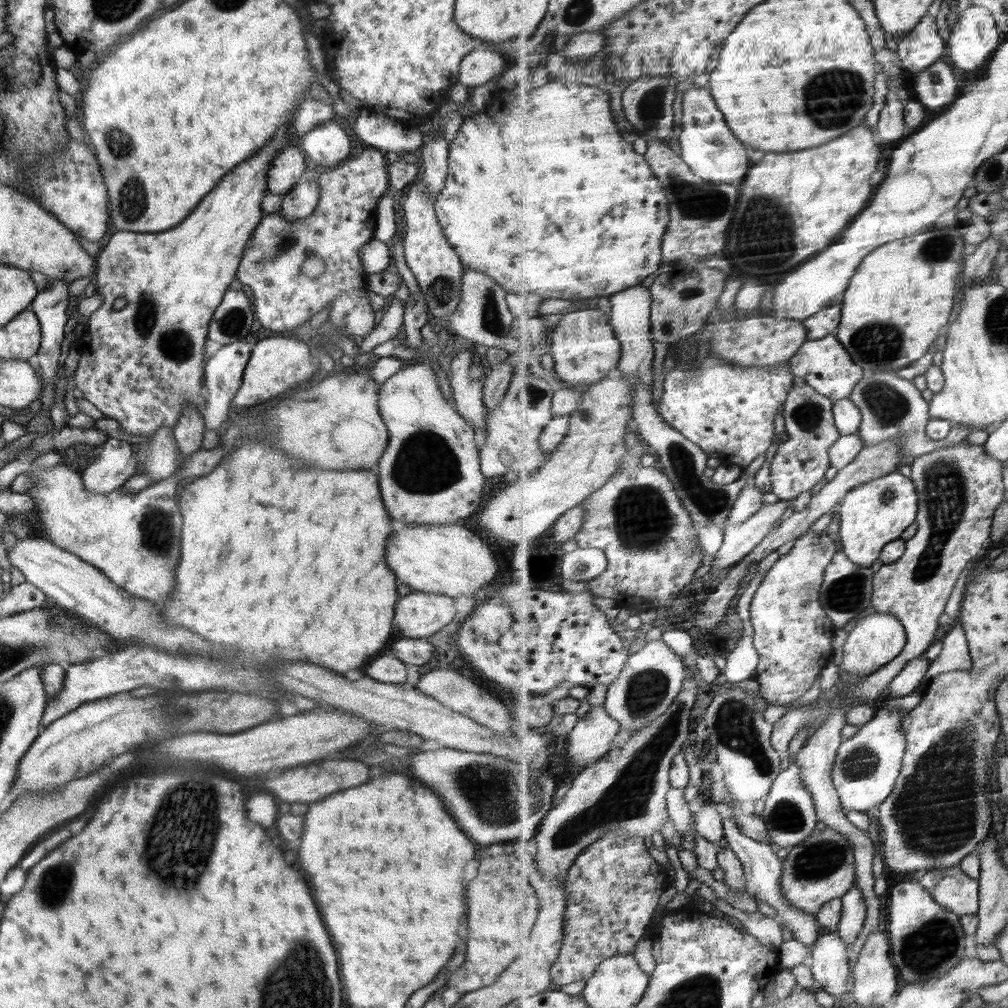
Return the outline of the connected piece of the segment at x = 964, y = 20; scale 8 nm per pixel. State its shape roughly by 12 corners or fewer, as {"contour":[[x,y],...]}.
{"contour":[[970,4],[952,28],[952,64],[980,76],[1005,36]]}

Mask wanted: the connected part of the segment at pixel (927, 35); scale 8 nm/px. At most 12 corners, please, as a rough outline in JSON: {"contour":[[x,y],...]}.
{"contour":[[927,15],[899,41],[897,52],[910,76],[946,55],[938,18]]}

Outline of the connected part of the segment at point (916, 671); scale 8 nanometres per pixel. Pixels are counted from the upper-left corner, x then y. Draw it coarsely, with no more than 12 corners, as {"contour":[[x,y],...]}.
{"contour":[[927,654],[911,660],[888,688],[888,698],[910,696],[933,662]]}

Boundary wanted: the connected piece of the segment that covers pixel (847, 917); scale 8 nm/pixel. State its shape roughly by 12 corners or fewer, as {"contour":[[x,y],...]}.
{"contour":[[856,883],[844,900],[838,933],[852,946],[866,926],[869,906]]}

